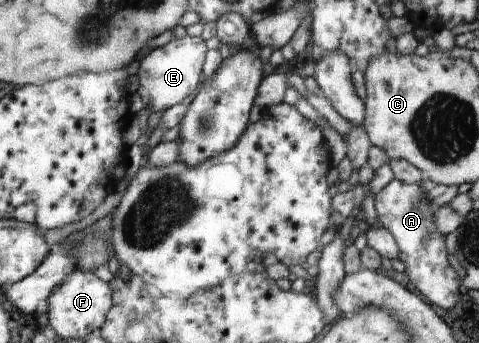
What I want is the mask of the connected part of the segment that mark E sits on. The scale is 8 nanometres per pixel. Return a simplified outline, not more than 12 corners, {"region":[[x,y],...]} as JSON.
{"region":[[184,36],[140,60],[138,94],[164,112],[200,87],[207,53]]}

